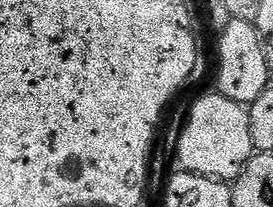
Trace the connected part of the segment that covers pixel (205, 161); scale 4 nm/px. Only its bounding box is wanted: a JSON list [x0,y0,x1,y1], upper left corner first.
[179,91,253,182]

